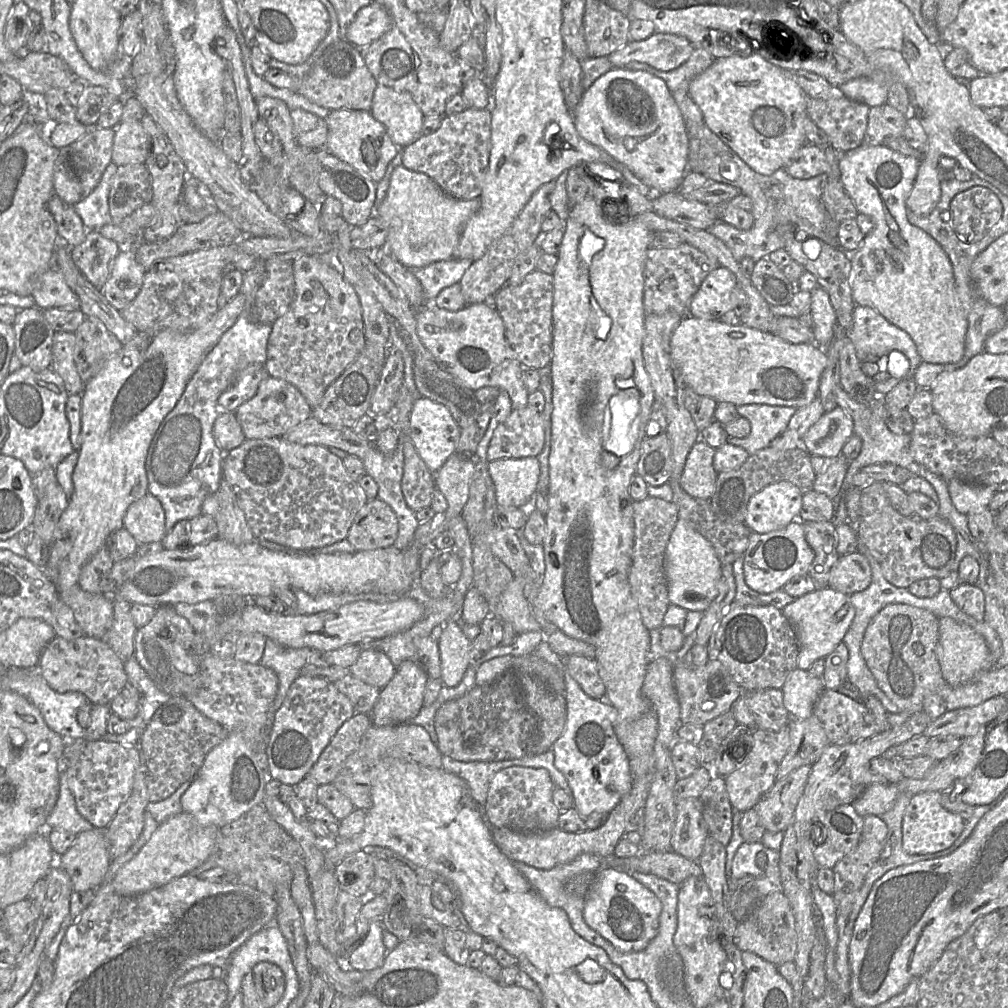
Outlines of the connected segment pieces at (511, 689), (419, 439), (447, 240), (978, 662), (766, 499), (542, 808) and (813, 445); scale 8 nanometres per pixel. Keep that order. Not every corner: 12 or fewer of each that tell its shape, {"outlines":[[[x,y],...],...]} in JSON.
{"outlines":[[[534,653],[436,712],[454,760],[534,755],[539,723],[524,695],[565,695]],[[413,403],[409,436],[432,472],[456,451],[461,428],[443,404]],[[403,164],[377,216],[408,269],[453,258],[480,198]],[[939,620],[936,655],[945,681],[961,686],[994,667],[983,636]],[[791,482],[770,484],[748,502],[755,533],[798,520],[803,494]],[[511,766],[489,783],[492,827],[558,827],[544,768]],[[839,406],[802,439],[812,456],[833,460],[854,435]]]}

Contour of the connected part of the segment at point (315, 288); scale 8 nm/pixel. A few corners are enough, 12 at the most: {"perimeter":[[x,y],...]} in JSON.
{"perimeter":[[316,256],[264,366],[313,409],[362,351],[359,297]]}

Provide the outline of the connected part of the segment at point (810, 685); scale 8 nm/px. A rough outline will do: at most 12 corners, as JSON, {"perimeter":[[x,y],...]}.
{"perimeter":[[796,667],[781,687],[792,718],[807,719],[823,689],[821,677]]}

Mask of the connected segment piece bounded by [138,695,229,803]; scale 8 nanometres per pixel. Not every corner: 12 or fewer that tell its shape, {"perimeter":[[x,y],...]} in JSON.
{"perimeter":[[171,696],[141,732],[149,802],[192,781],[228,730]]}

